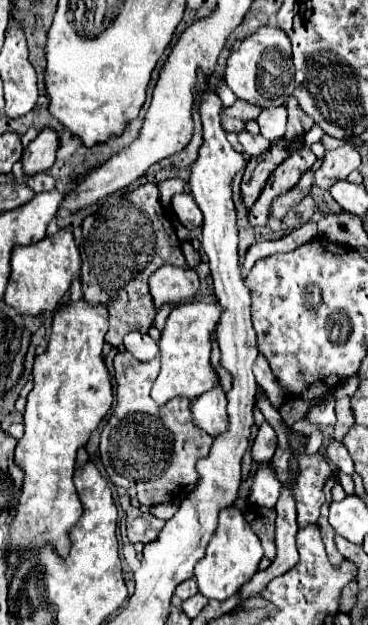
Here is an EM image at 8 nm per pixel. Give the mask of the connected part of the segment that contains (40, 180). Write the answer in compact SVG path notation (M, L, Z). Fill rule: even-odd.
M37 173L37 175L31 175L31 177L23 177L23 185L31 187L35 193L43 193L43 191L49 191L53 189L57 183L53 177L49 177L47 173Z

